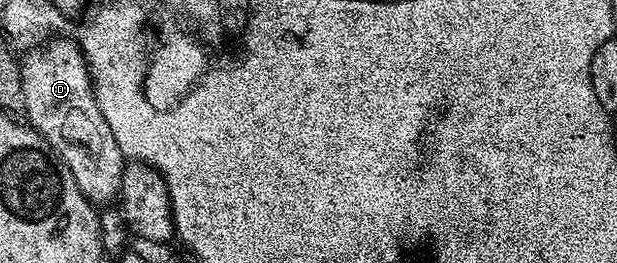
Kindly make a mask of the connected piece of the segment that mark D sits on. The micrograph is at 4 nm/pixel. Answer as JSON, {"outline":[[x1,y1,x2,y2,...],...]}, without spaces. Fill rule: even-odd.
{"outline":[[68,39,51,40,52,48,49,51,40,51,44,49,32,49,27,52,28,55,22,59,20,63,20,76,22,77,22,93,24,94,24,110,27,122,33,127,42,138,47,141,48,146,55,158,59,162,66,165,66,169,70,169,70,173,74,173,74,181,78,181,78,189,82,189,82,193,94,205,108,205,113,202,120,194,120,186,122,185,122,173,126,166,126,160,122,149,118,145,118,141,114,141,114,133,110,133,110,125,106,125,106,117,102,117,102,109,98,109,98,101,96,100,96,92,92,89,92,75,88,72,88,63,84,59,84,52,80,50,79,42]]}

